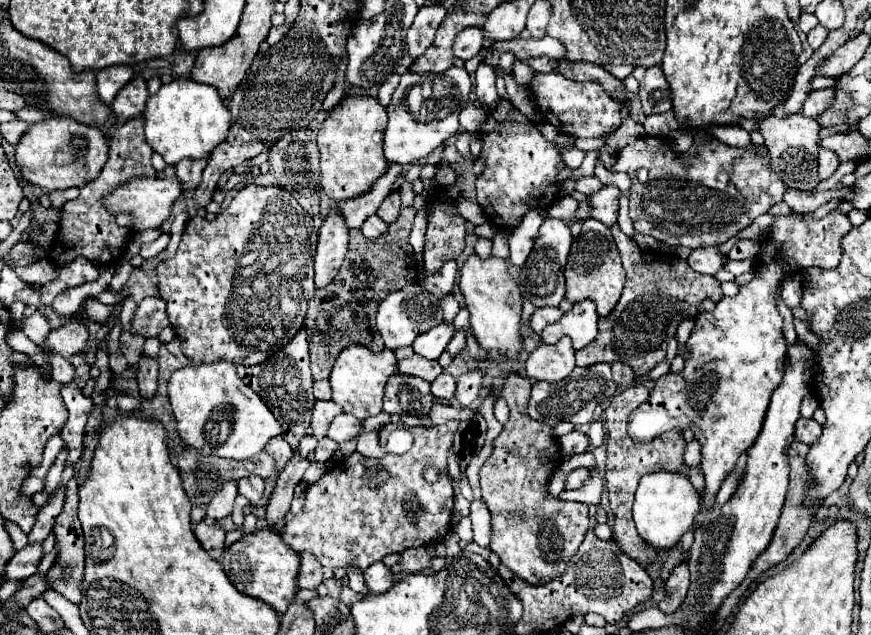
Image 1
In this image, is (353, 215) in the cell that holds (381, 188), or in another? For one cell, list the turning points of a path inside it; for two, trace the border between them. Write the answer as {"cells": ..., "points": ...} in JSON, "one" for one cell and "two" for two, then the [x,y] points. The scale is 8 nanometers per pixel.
{"cells":"one","points":[[370,205]]}

